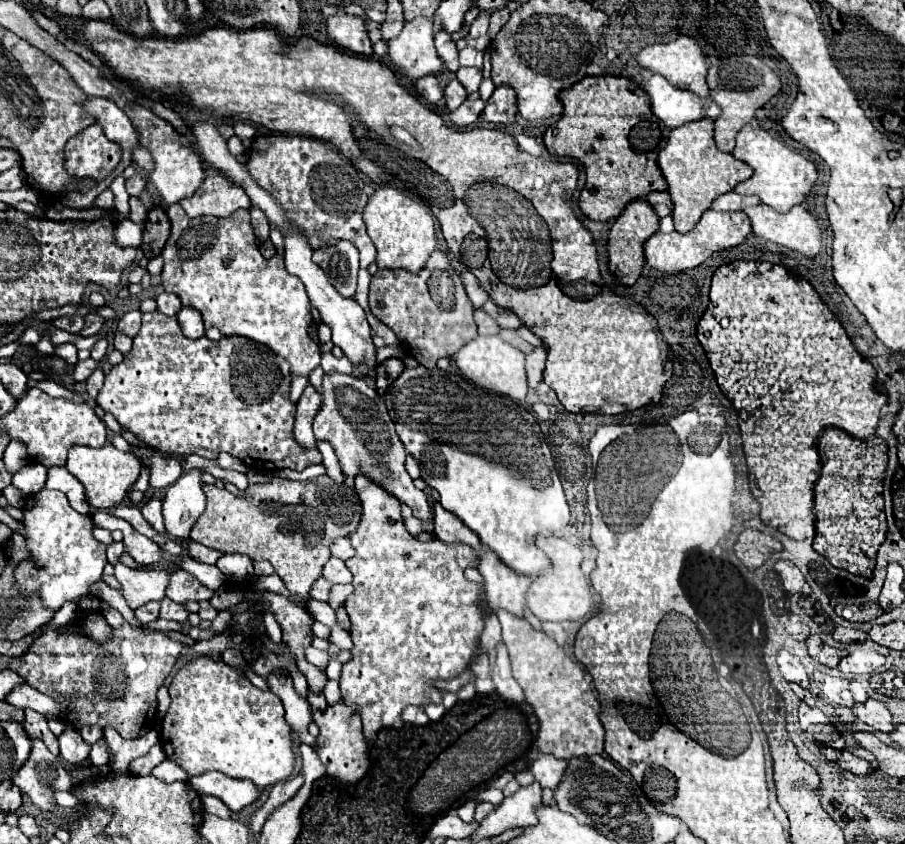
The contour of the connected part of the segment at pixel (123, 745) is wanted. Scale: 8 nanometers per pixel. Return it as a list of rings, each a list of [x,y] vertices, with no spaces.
[[[104,728],[104,738],[110,742],[110,750],[114,750],[114,766],[110,766],[108,778],[116,778],[116,774],[128,774],[130,762],[146,754],[158,742],[158,732],[148,732],[136,740],[124,740],[116,730]]]

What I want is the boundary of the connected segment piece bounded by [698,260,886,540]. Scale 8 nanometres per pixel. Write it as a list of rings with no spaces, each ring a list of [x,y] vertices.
[[[736,260],[716,270],[710,304],[698,322],[698,340],[706,350],[722,392],[740,414],[750,488],[762,504],[762,522],[794,540],[813,538],[816,535],[814,484],[820,478],[816,440],[828,426],[836,426],[858,440],[876,434],[880,410],[886,406],[886,394],[878,386],[874,366],[856,352],[846,330],[820,300],[814,286],[804,278],[790,276],[784,266],[770,262]]]

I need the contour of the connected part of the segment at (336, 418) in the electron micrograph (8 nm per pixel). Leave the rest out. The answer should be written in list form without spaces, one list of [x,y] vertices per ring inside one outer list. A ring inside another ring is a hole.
[[[324,374],[322,378],[322,408],[314,418],[314,434],[320,440],[328,440],[340,460],[342,472],[350,478],[356,474],[366,474],[378,482],[386,492],[396,496],[400,502],[414,510],[414,516],[422,522],[422,532],[434,534],[432,508],[428,496],[418,490],[404,468],[406,450],[394,432],[394,424],[388,416],[386,404],[380,400],[374,388],[368,386],[364,378],[354,378],[348,374]],[[372,450],[372,452],[370,452]]]

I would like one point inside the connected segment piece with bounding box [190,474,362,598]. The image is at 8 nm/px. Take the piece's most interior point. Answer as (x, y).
(291, 524)

